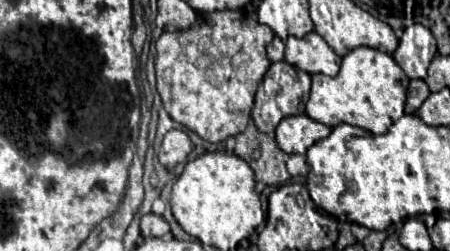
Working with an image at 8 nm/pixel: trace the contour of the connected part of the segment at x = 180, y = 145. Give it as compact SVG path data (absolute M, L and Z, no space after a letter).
M172 129L164 135L158 159L164 167L174 169L180 161L186 161L186 157L190 155L190 151L194 149L190 137L186 135L186 131L182 129Z

